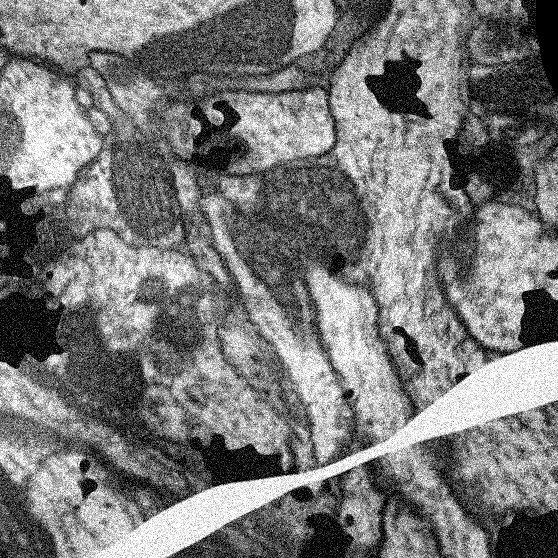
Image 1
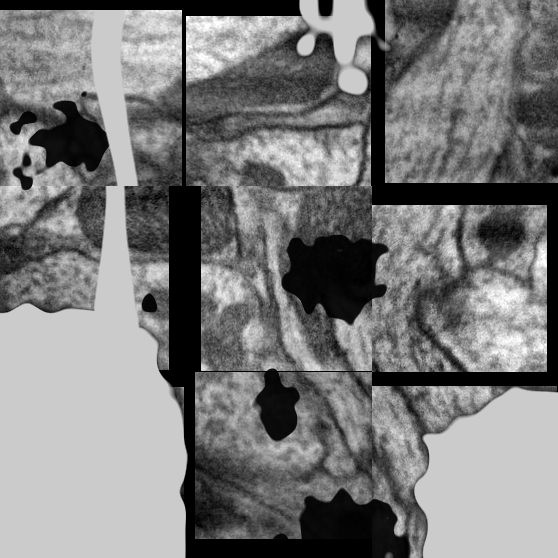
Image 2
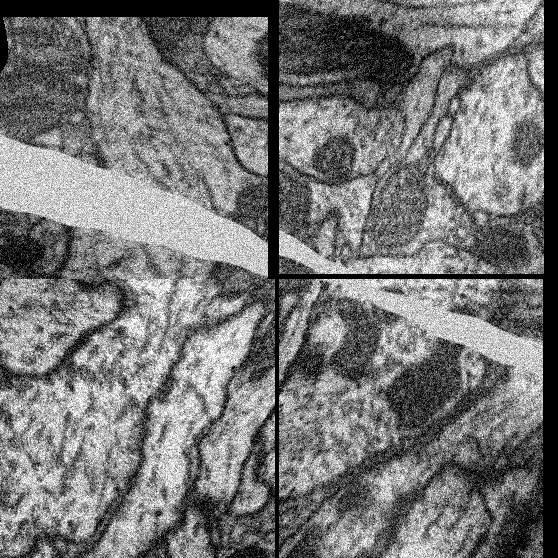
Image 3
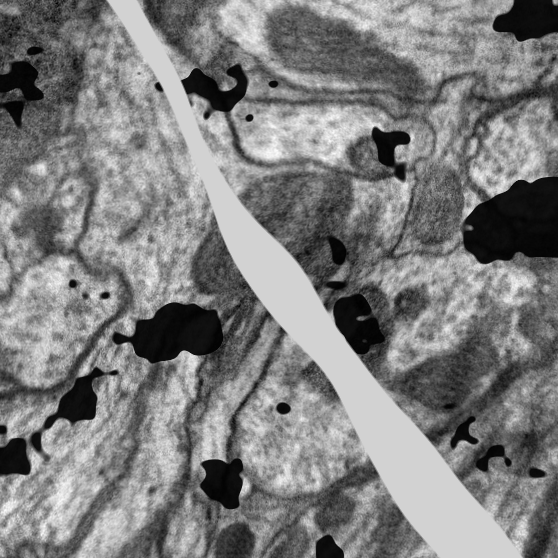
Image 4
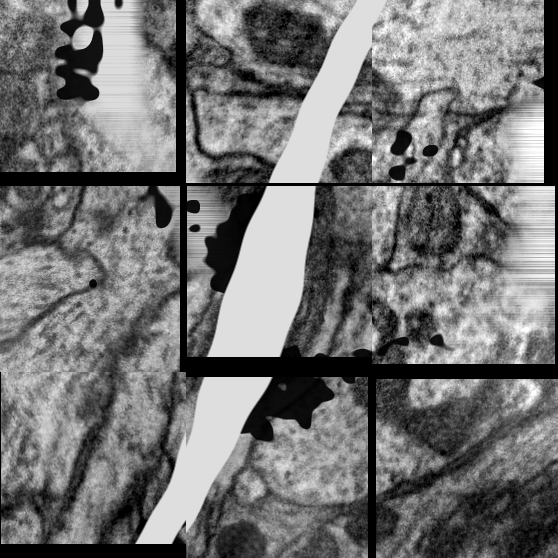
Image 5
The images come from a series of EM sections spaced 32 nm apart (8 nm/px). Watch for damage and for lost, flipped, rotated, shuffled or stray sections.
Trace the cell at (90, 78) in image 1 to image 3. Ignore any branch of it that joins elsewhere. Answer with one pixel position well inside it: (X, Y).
(406, 211)

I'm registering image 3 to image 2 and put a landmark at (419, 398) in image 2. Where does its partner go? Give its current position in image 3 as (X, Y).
(133, 403)

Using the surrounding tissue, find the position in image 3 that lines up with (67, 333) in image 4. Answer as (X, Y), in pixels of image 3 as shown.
(53, 326)

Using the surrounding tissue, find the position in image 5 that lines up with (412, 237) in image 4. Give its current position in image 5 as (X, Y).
(406, 249)

